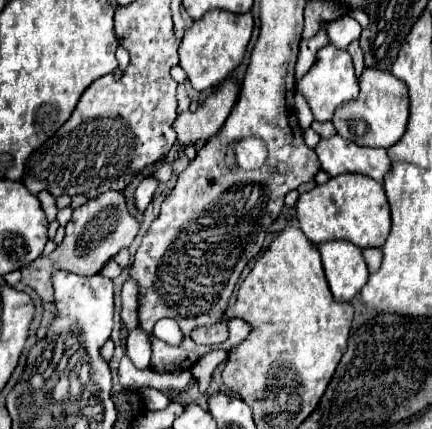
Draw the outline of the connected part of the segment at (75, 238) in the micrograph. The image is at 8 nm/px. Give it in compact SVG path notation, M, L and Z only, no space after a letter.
M109 190L93 200L87 200L85 206L73 212L73 218L65 228L65 238L61 246L57 246L57 250L53 250L49 256L41 256L39 260L33 260L33 264L21 268L21 282L31 286L43 302L53 302L53 290L47 290L47 282L53 278L53 272L67 270L79 276L99 274L101 268L121 248L131 246L137 232L139 232L139 222L129 214L123 194Z

